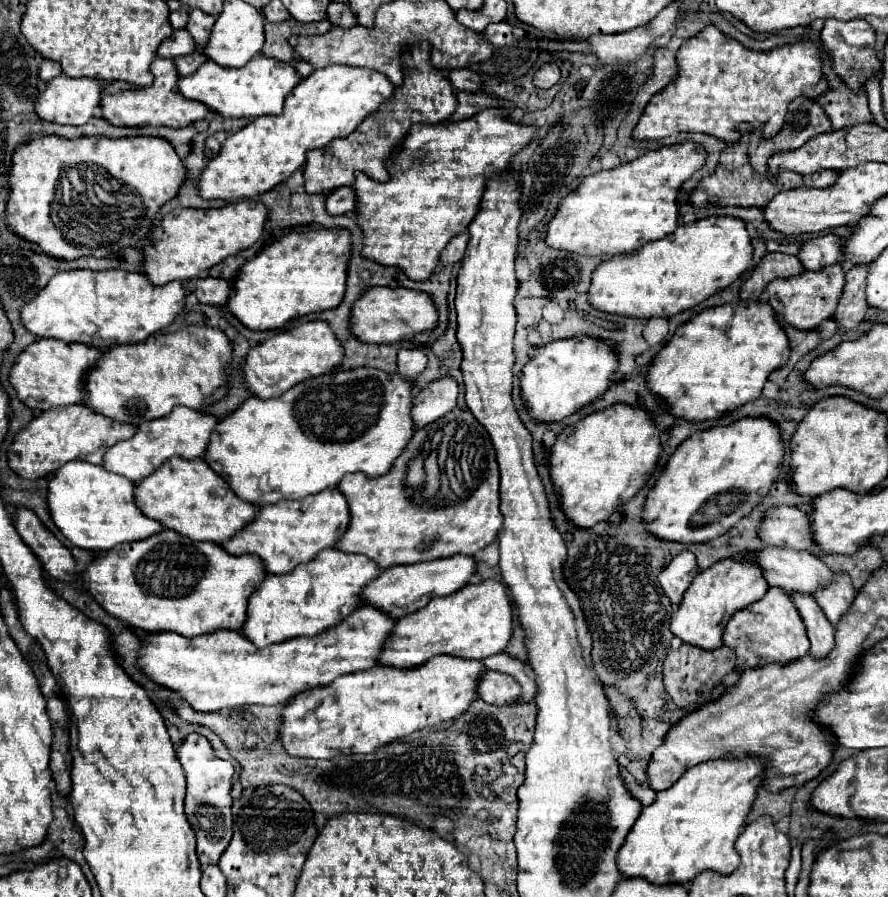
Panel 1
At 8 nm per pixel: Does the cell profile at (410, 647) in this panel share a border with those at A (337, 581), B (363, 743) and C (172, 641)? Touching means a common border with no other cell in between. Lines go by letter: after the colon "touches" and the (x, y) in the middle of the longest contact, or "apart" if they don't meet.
A: apart
B: touches (428, 659)
C: touches (385, 641)

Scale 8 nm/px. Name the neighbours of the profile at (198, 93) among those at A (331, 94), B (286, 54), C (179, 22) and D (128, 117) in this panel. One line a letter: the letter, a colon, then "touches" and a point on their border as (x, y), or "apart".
A: touches (283, 103)
B: touches (276, 58)
C: apart
D: touches (192, 99)

